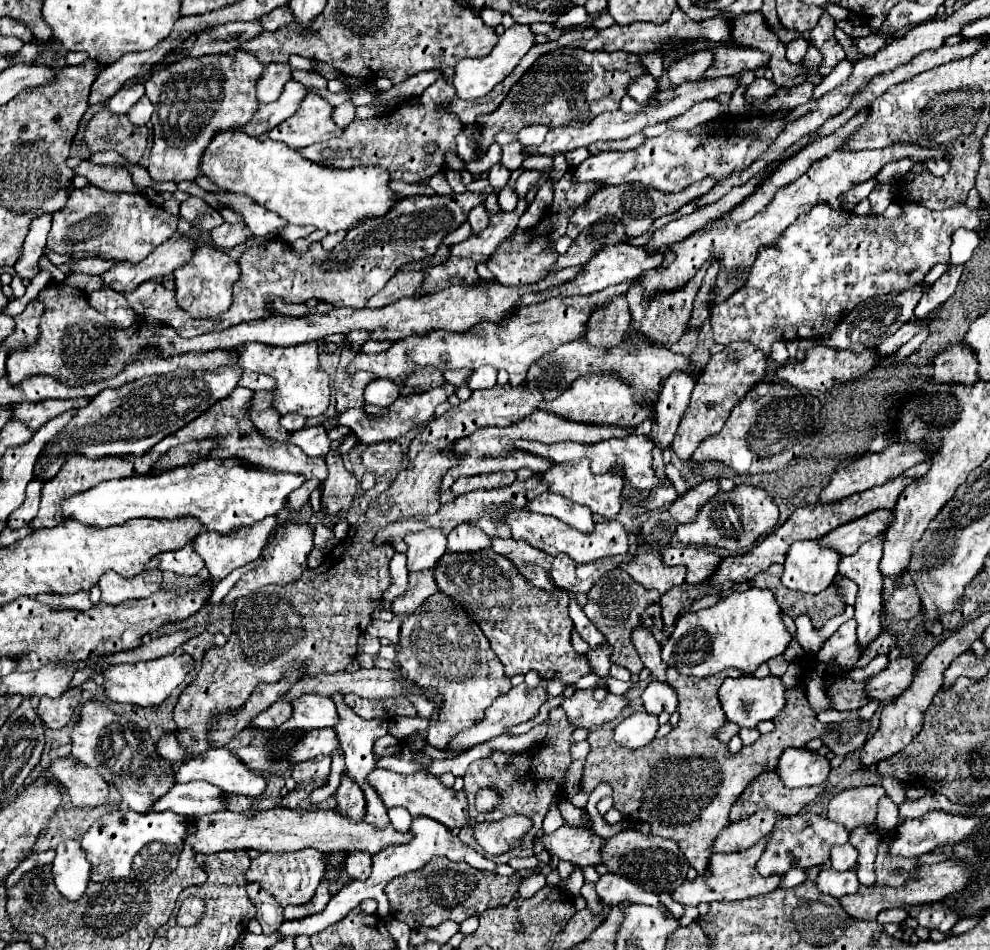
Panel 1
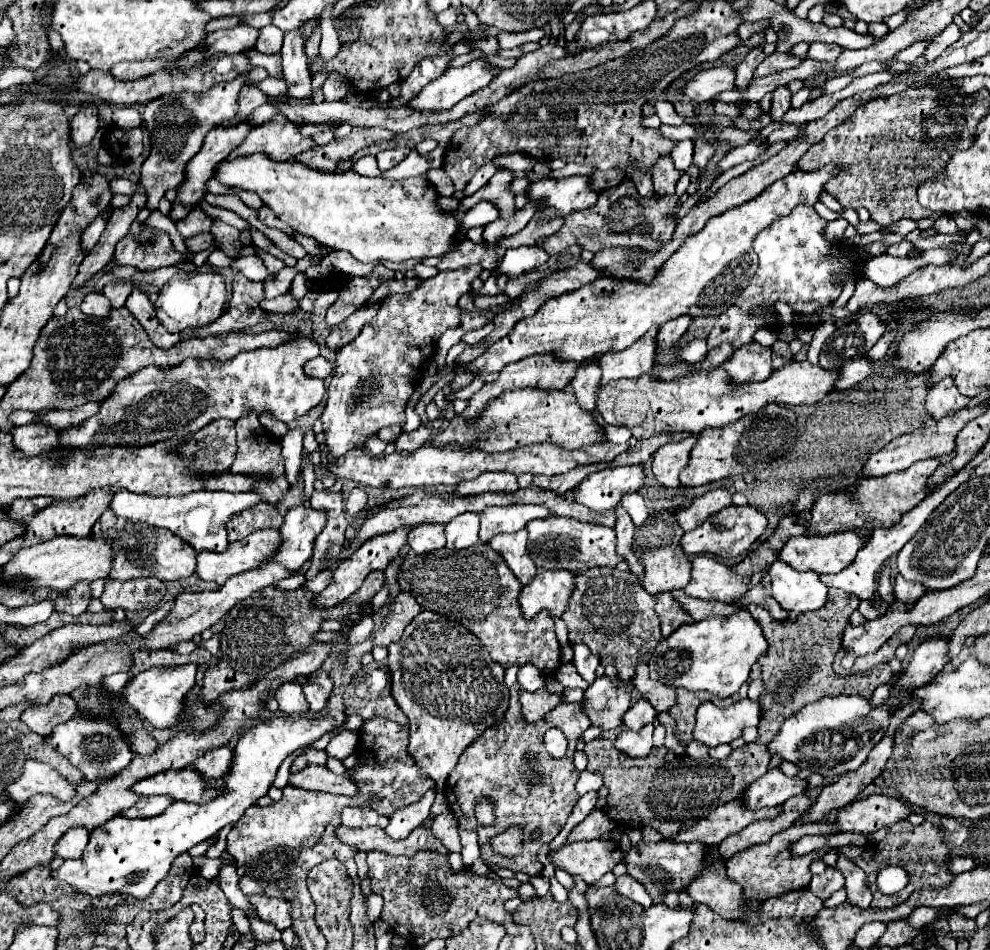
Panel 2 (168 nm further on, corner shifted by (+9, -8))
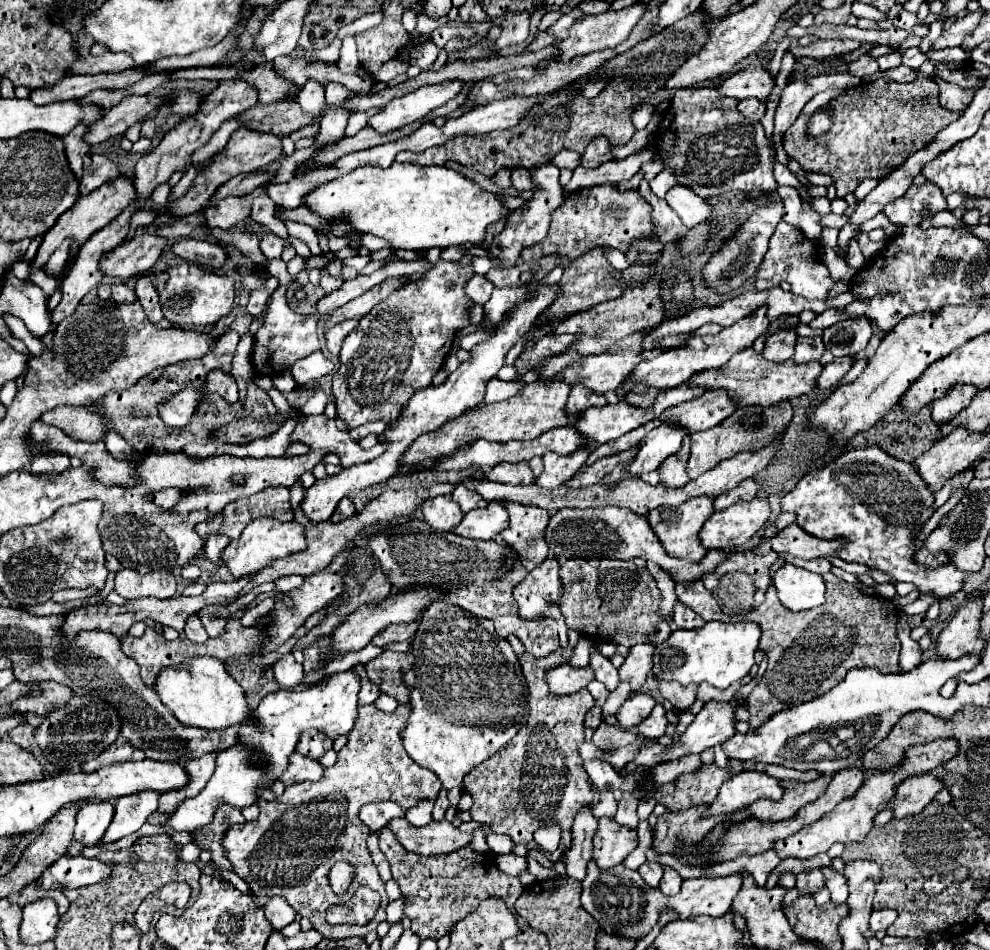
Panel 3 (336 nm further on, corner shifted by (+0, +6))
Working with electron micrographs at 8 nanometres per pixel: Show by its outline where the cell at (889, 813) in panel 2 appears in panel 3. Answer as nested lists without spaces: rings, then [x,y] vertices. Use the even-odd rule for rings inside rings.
[[[932,774],[912,776],[896,788],[896,796],[888,804],[888,808],[894,810],[896,818],[914,816],[922,812],[942,788],[944,788],[944,782]]]

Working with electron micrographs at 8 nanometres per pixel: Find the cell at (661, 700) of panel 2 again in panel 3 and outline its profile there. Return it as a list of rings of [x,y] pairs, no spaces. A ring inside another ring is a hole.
[[[658,680],[658,686],[660,686],[660,694],[670,700],[676,708],[690,708],[694,702],[696,702],[696,684],[690,684],[690,686],[680,686],[676,682],[660,682]]]

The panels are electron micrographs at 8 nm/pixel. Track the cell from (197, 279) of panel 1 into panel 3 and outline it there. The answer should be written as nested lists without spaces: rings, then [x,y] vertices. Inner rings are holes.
[[[180,264],[170,268],[170,278],[166,282],[164,292],[160,294],[160,306],[164,318],[174,328],[188,328],[188,326],[212,326],[220,318],[228,316],[234,304],[234,280],[230,276],[220,276],[202,270],[196,264]]]

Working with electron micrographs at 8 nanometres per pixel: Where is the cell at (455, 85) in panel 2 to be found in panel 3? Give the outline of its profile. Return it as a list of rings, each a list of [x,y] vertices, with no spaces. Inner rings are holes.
[[[462,82],[422,86],[416,92],[410,92],[402,98],[394,98],[378,114],[368,118],[368,126],[374,128],[378,134],[390,134],[406,124],[422,120],[430,110],[452,100],[462,90],[462,86]]]

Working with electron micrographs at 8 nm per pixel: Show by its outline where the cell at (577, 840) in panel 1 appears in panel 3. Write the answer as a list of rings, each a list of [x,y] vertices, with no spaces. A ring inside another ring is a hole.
[[[600,818],[594,834],[594,860],[600,868],[614,868],[638,846],[636,830],[622,826],[610,818]]]

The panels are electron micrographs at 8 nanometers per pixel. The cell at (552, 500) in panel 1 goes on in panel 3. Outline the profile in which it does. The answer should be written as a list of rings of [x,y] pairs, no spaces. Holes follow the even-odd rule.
[[[490,502],[482,510],[472,510],[464,514],[462,522],[452,528],[454,534],[472,538],[472,540],[494,540],[500,536],[500,530],[508,528],[508,512],[500,502]]]

